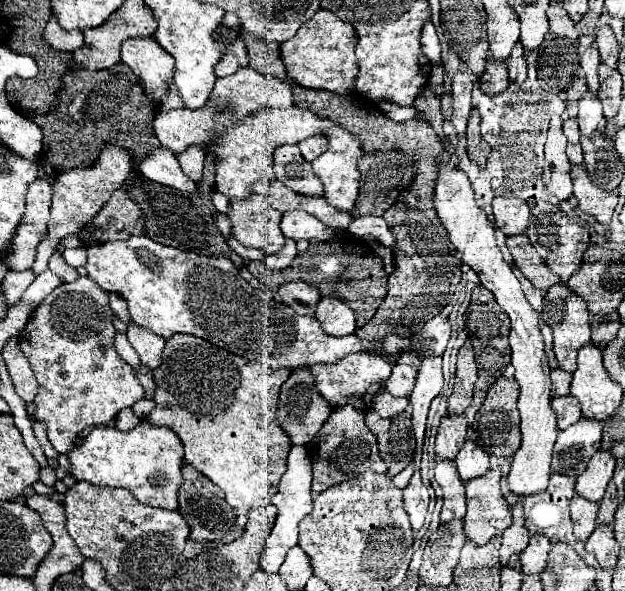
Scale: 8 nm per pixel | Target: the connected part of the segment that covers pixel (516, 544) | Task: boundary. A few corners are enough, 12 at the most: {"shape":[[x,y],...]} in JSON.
{"shape":[[522,505],[512,507],[512,525],[502,535],[500,565],[528,545]]}

